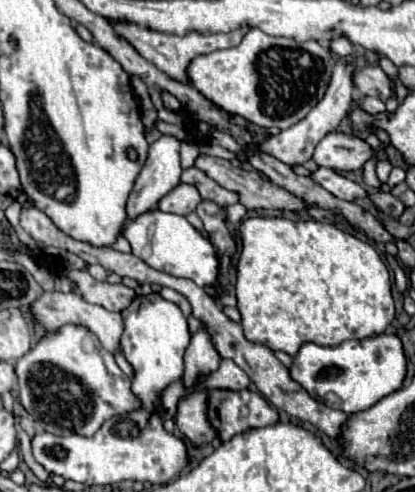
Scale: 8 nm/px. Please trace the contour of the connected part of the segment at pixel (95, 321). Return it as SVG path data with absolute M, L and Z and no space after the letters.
M44 292L34 304L32 304L32 314L36 316L36 320L48 330L48 332L56 332L60 330L64 324L78 324L78 326L84 326L88 328L90 332L94 332L100 340L100 344L112 352L112 354L118 354L120 352L120 336L122 336L122 330L124 330L124 324L122 324L122 316L120 312L110 312L102 306L96 306L96 304L90 304L86 302L80 294L76 292Z

